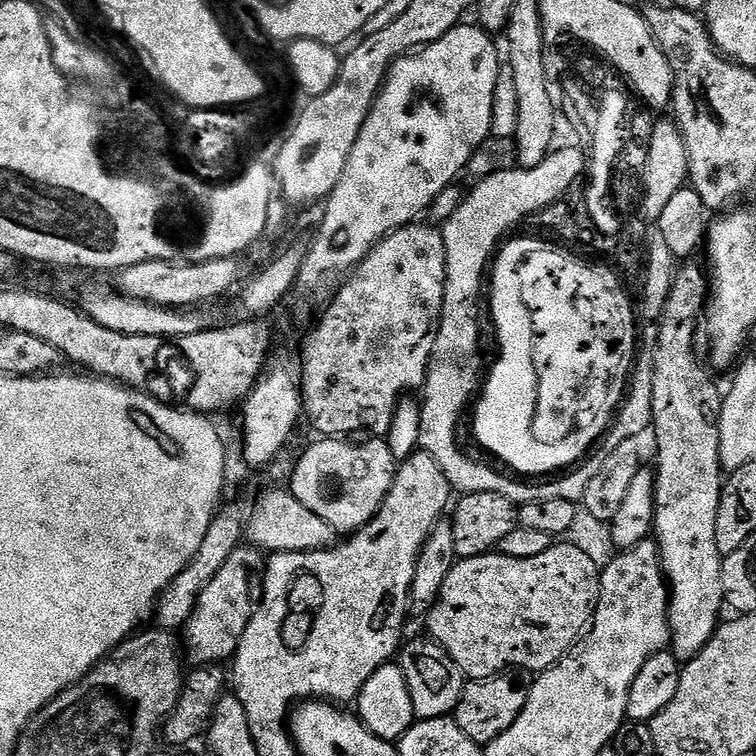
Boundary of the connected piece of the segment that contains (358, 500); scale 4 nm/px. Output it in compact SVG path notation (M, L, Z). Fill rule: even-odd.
M320 438L292 464L290 490L306 510L314 510L338 534L351 534L376 517L390 486L396 480L398 461L387 439L368 438L365 444L348 444L344 438Z

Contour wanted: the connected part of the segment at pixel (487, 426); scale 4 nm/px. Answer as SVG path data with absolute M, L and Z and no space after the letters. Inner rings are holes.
M528 238L528 240L512 240L499 249L498 255L494 260L494 267L490 272L490 292L492 288L492 320L496 323L496 340L500 343L500 357L496 360L496 365L492 368L492 373L487 373L486 379L482 384L482 391L479 393L478 399L475 401L476 417L472 420L472 428L476 431L476 440L489 452L492 456L497 456L504 464L509 464L516 472L521 472L521 477L534 478L530 476L540 476L543 472L552 472L555 468L564 468L568 465L572 466L577 463L574 459L572 448L552 448L552 446L538 446L532 436L530 436L530 412L532 412L532 404L534 404L534 394L532 394L532 386L534 386L534 378L532 378L532 364L530 364L530 324L524 320L524 308L520 304L518 292L520 292L520 278L516 274L518 266L514 268L514 262L518 258L512 258L514 254L544 254L542 248L542 238L540 238L540 246L538 246L538 238Z

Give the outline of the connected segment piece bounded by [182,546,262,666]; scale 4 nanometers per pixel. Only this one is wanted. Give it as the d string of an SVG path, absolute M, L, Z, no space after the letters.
M241 546L226 558L226 566L214 574L214 582L202 590L198 606L184 623L182 629L182 648L193 661L193 665L220 664L231 661L236 654L242 634L250 622L254 611L254 596L248 593L248 568L259 569L262 564L262 552L259 548Z

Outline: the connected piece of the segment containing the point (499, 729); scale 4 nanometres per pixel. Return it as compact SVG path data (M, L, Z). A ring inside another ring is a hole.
M509 670L490 678L468 680L454 713L455 722L462 734L466 734L466 738L470 738L475 744L486 746L491 740L510 730L510 726L514 726L514 718L522 714L526 698L530 698L533 679L533 673Z

